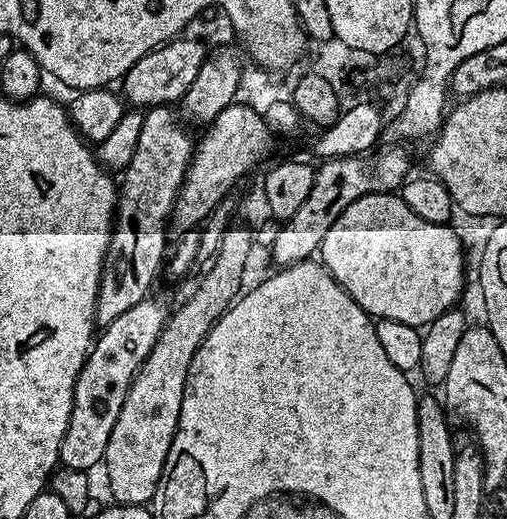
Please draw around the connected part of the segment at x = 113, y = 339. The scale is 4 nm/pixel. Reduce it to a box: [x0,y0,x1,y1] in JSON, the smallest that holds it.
[59,298,169,472]

